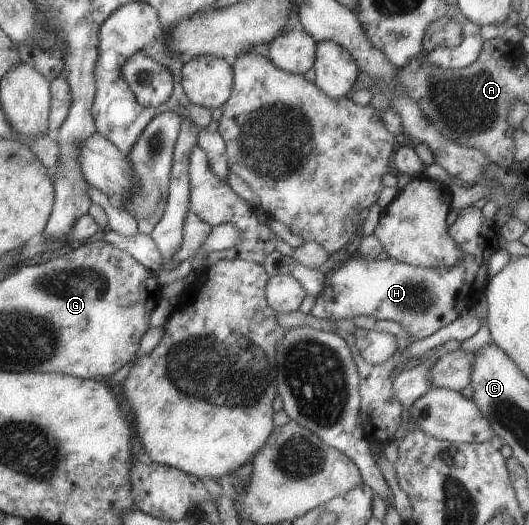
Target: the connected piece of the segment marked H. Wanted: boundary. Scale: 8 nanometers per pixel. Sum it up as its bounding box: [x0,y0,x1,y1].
[311,204,499,342]

